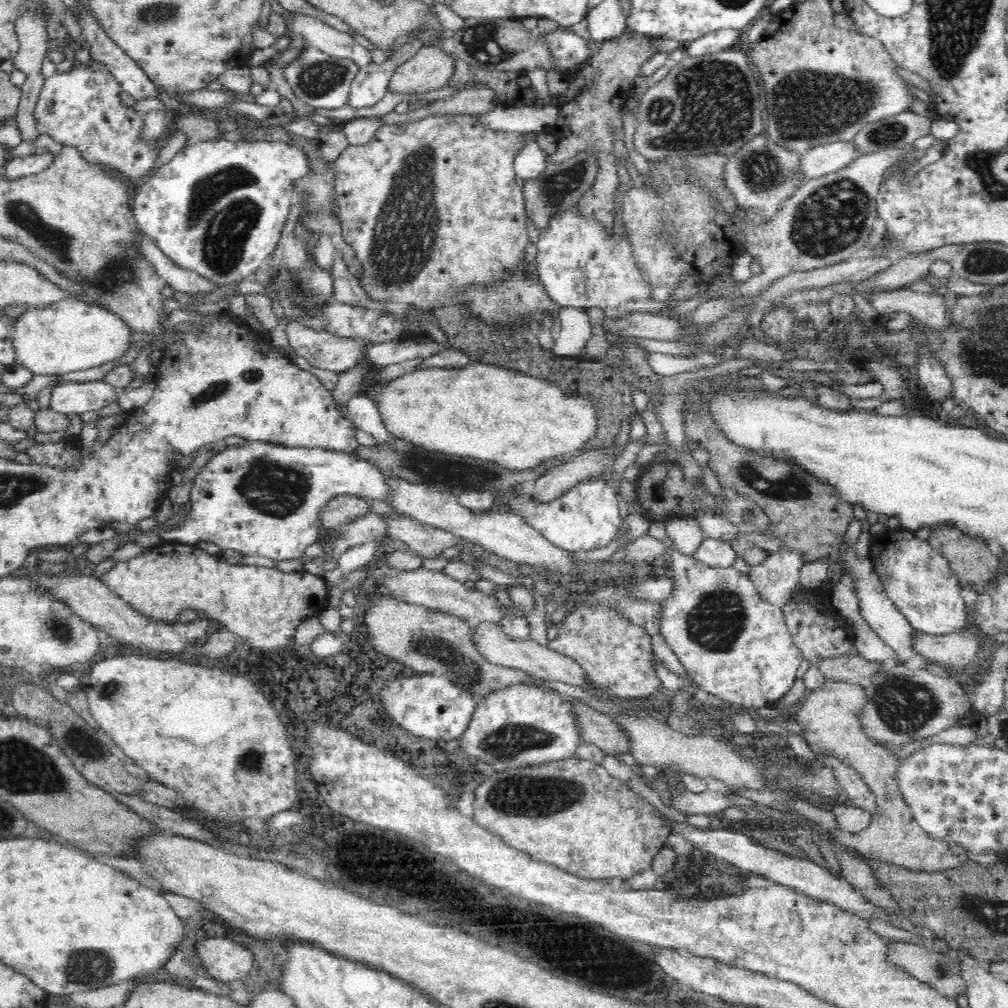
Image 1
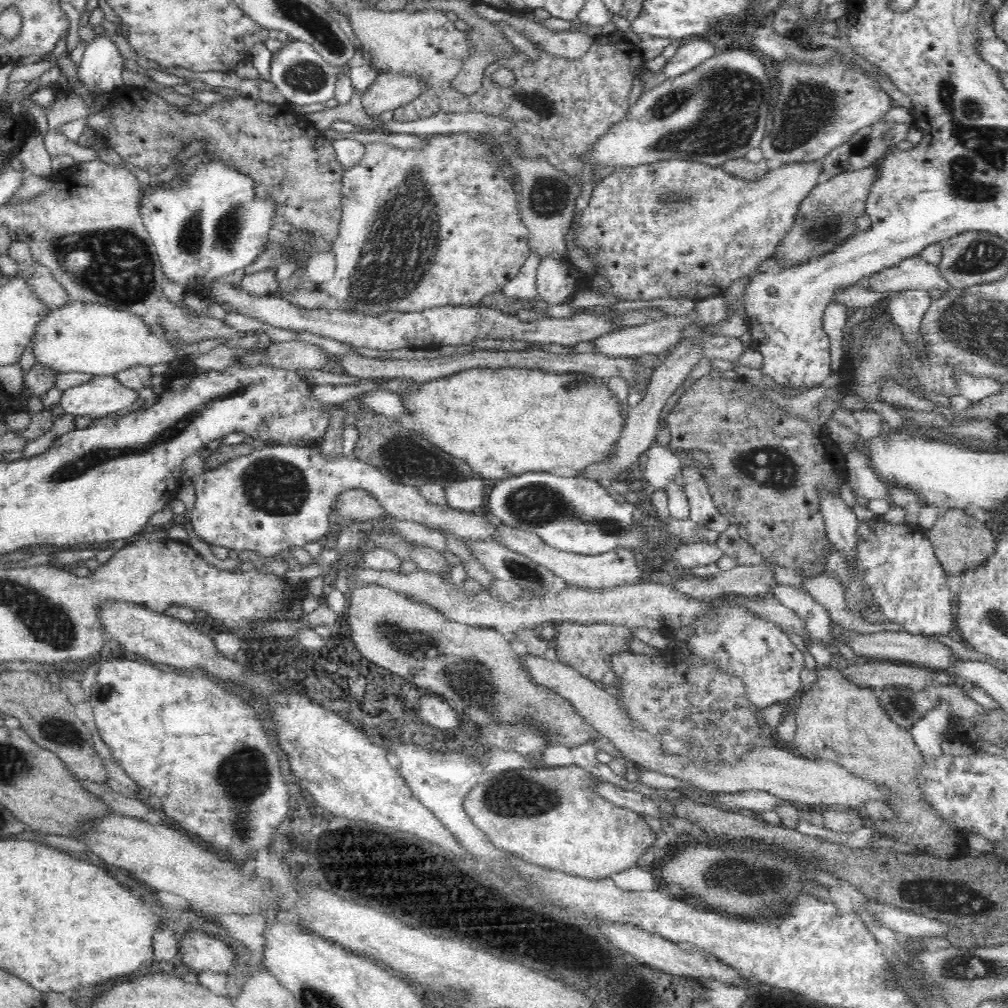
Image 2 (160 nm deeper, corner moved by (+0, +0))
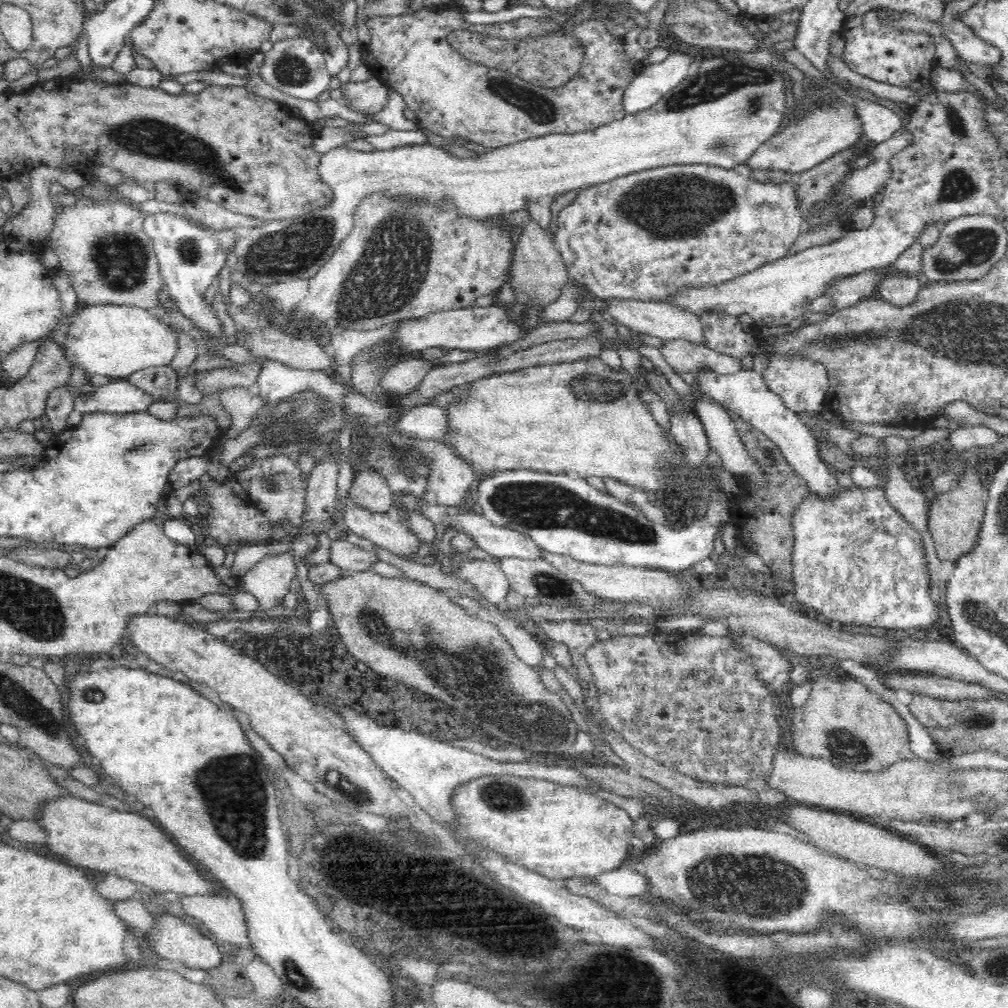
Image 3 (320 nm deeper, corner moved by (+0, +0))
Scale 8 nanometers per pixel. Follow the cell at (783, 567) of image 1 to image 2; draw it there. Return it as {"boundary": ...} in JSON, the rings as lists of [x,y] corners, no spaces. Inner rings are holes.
{"boundary":[[[765,561],[766,564],[761,565],[736,565],[734,568],[726,571],[721,569],[711,579],[700,579],[700,577],[692,576],[690,580],[681,579],[677,583],[672,584],[672,587],[680,593],[684,593],[686,597],[699,601],[714,601],[728,593],[741,595],[744,597],[764,597],[772,598],[773,588],[777,585],[773,575],[773,565]]]}

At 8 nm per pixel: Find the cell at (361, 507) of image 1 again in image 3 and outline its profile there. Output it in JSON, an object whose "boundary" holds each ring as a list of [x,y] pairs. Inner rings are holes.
{"boundary":[[[363,467],[348,491],[352,502],[373,513],[385,513],[394,507],[394,492],[388,487],[386,479],[376,469]]]}

